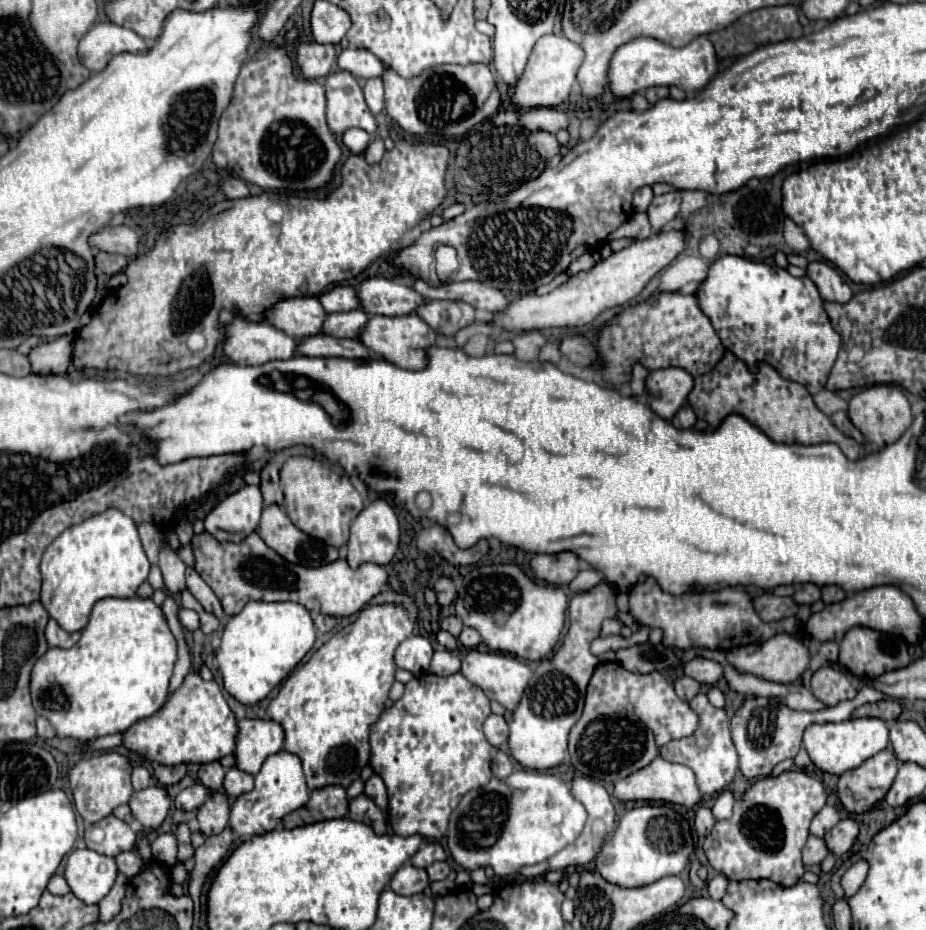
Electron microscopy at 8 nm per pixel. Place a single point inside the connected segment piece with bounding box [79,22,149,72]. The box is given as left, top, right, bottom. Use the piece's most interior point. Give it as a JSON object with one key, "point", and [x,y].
{"point":[97,47]}

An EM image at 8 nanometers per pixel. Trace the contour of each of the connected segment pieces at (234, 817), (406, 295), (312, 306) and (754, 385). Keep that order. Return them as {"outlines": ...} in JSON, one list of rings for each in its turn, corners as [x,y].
{"outlines":[[[[281,750],[277,754],[271,754],[259,774],[255,776],[255,788],[243,796],[239,796],[233,806],[231,806],[231,818],[229,826],[239,834],[239,836],[257,836],[257,834],[267,834],[271,832],[277,824],[281,824],[283,816],[301,808],[309,800],[309,788],[305,784],[305,776],[301,770],[301,760],[299,756]]],[[[407,273],[393,278],[373,276],[363,280],[357,286],[361,310],[381,316],[405,316],[413,312],[419,304],[425,302],[425,298],[419,296],[410,283],[412,278]]],[[[313,296],[283,298],[277,300],[271,308],[265,308],[263,316],[265,322],[269,322],[273,328],[283,330],[293,338],[303,338],[321,332],[325,310]]],[[[729,350],[711,372],[695,378],[695,386],[689,392],[687,402],[691,404],[695,414],[713,428],[717,428],[725,416],[741,414],[775,442],[835,442],[849,460],[859,458],[859,444],[835,428],[831,418],[815,406],[811,394],[807,392],[807,388],[803,388],[803,384],[795,384],[791,380],[781,378],[769,364],[757,364],[757,372],[751,372],[747,364]]]]}

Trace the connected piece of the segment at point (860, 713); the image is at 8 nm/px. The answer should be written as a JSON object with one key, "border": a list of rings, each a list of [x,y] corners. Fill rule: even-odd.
{"border":[[[879,700],[875,704],[865,704],[861,708],[857,708],[853,712],[853,718],[863,718],[863,716],[875,716],[875,718],[881,718],[881,720],[897,720],[899,714],[901,714],[903,706],[899,700]]]}

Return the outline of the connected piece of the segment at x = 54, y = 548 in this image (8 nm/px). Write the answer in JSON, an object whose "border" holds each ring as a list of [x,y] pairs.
{"border":[[[109,508],[67,528],[47,546],[41,560],[41,602],[63,630],[79,632],[87,626],[97,600],[107,596],[133,598],[137,588],[147,580],[149,566],[135,520],[117,508]]]}

